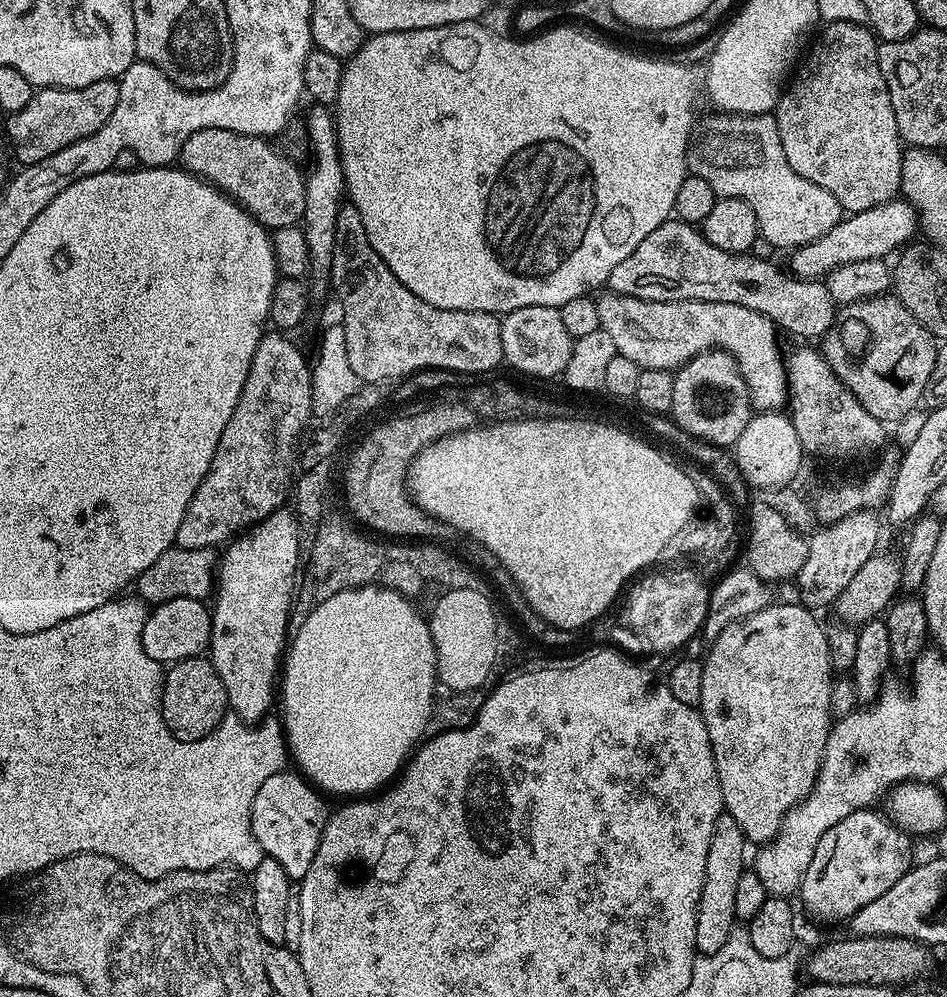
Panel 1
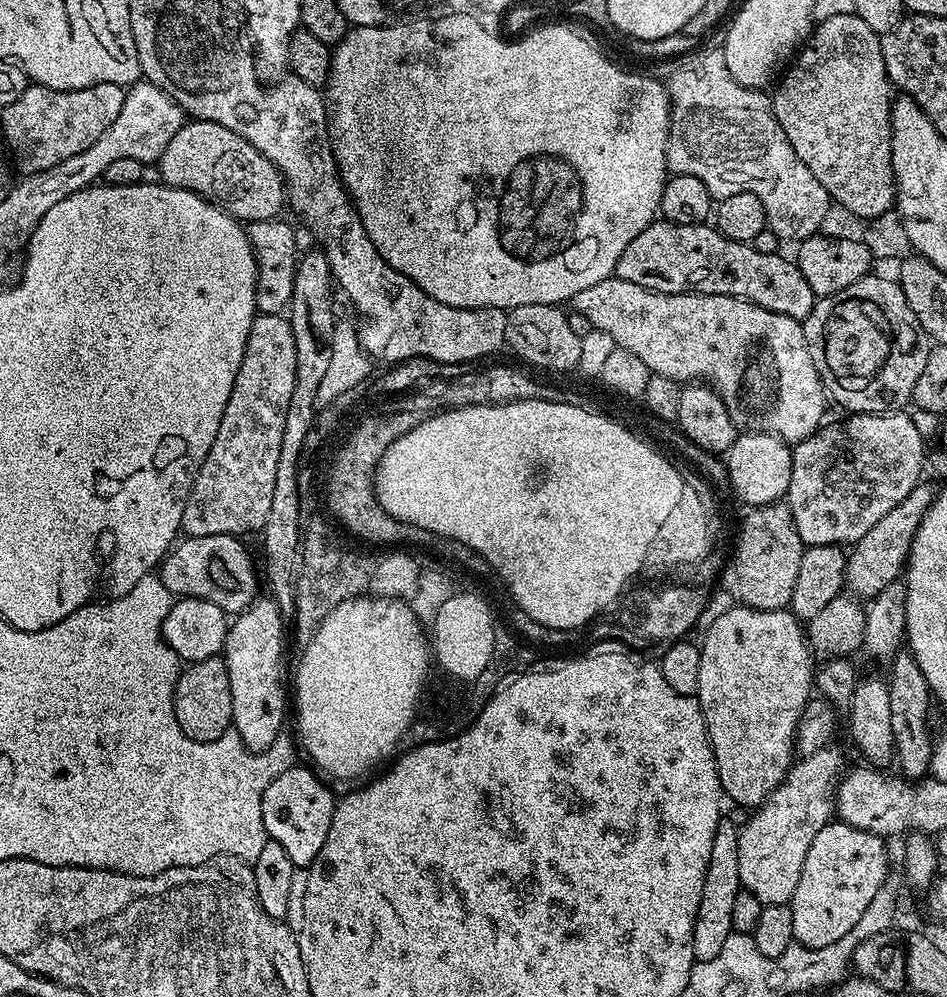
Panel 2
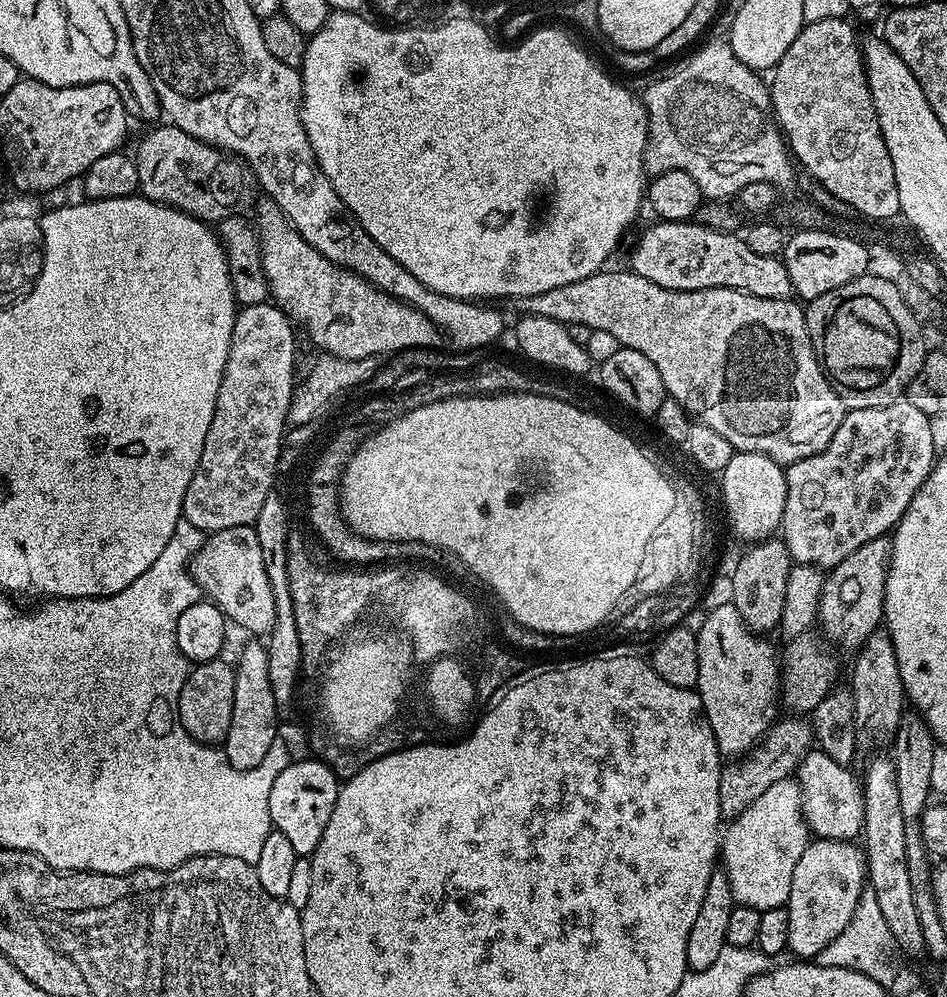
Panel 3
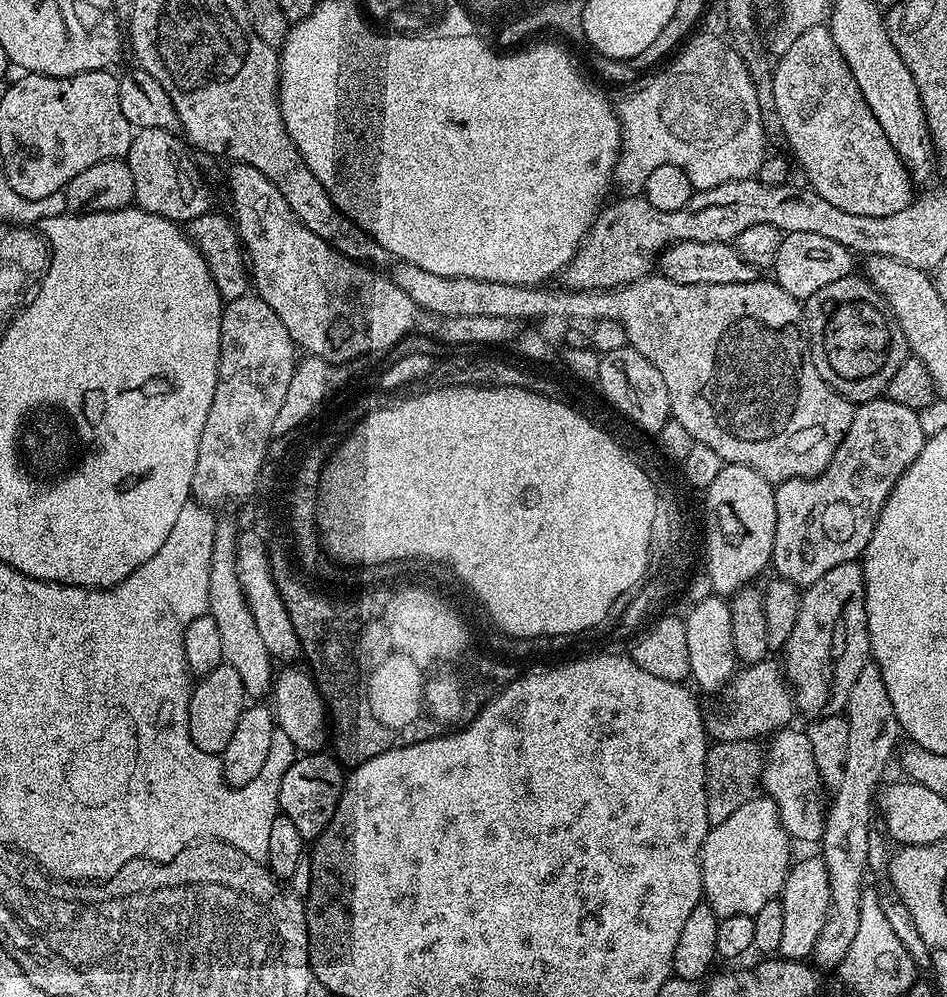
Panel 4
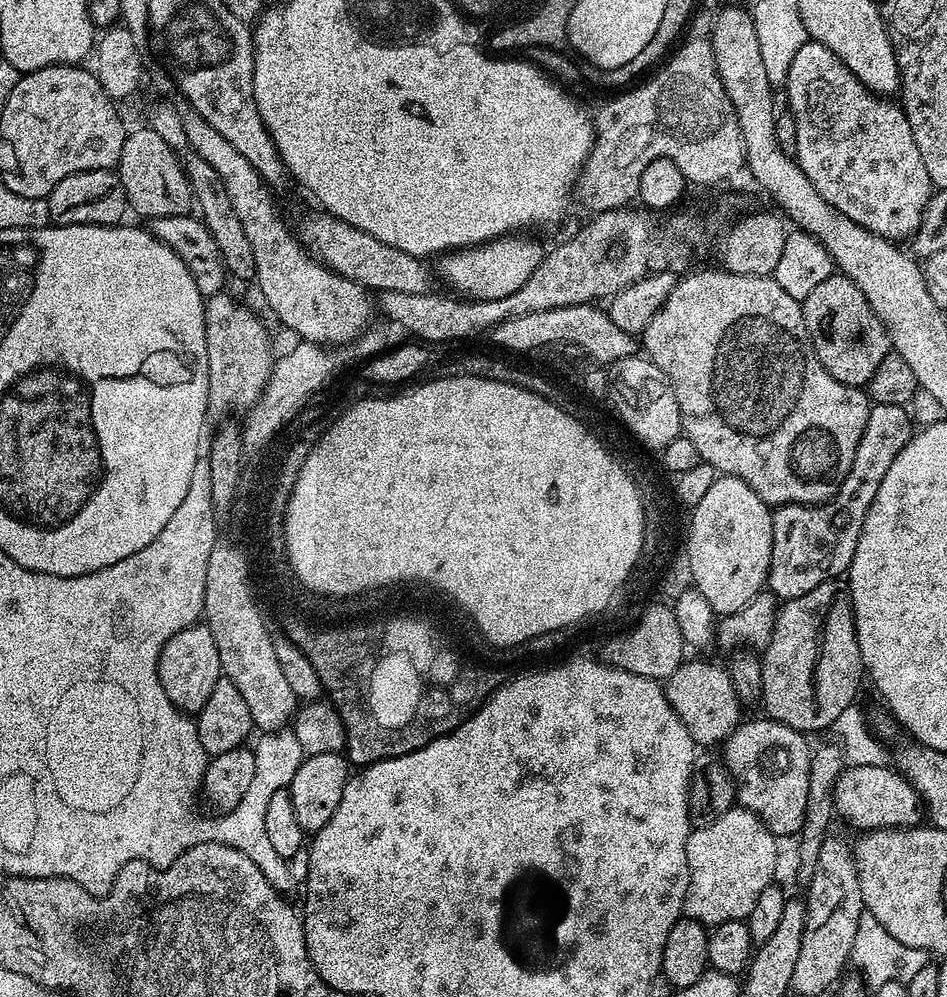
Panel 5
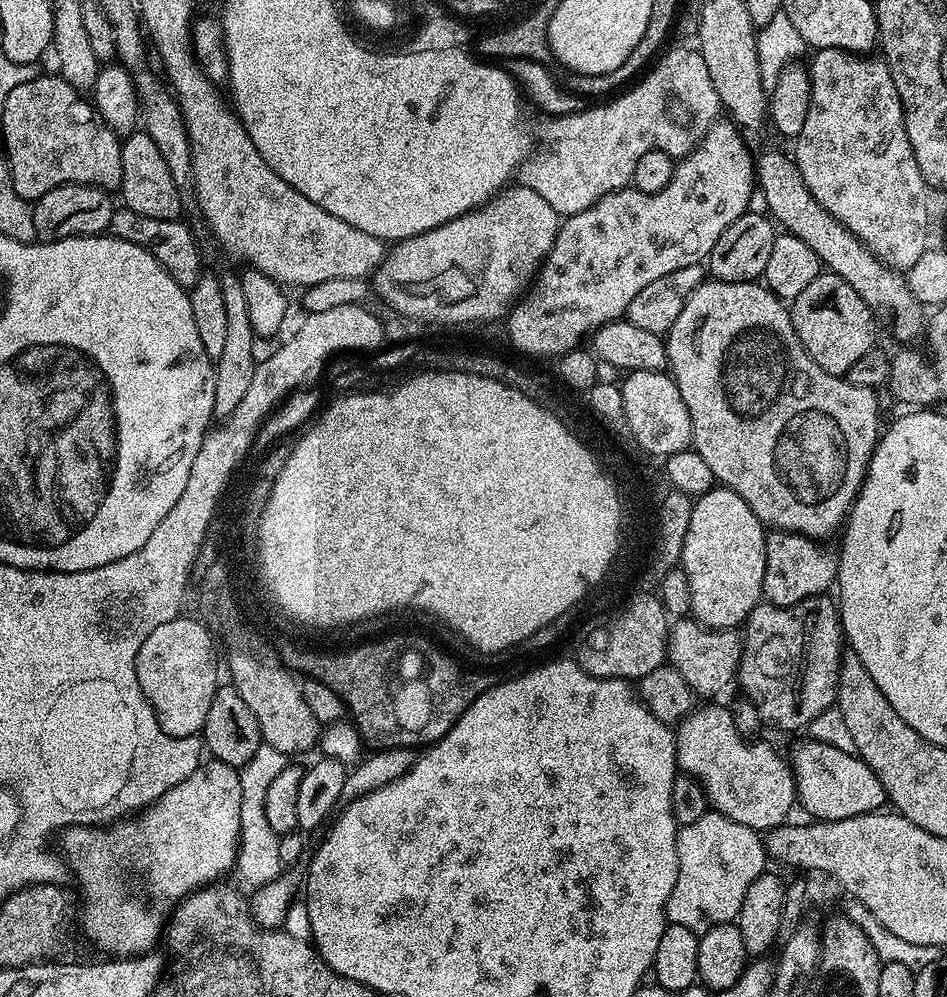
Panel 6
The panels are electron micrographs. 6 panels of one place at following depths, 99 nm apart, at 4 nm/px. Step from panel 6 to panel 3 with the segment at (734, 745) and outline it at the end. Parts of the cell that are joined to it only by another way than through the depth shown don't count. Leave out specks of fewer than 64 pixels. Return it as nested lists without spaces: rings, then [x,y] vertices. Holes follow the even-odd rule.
[[[813,750],[802,758],[802,762],[796,767],[794,779],[800,785],[800,793],[804,801],[802,810],[804,820],[808,823],[808,831],[813,837],[822,840],[851,840],[855,841],[864,831],[864,789],[858,776],[852,773],[851,767],[834,762],[834,758],[827,756],[825,752]]]

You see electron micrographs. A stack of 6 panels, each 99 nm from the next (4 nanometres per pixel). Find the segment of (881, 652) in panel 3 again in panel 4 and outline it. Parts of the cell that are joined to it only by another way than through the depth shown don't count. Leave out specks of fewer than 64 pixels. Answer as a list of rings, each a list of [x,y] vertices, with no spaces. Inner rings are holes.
[[[875,662],[866,663],[859,671],[858,679],[851,687],[846,719],[850,726],[846,774],[842,774],[842,782],[834,789],[833,796],[836,797],[833,800],[831,797],[827,807],[822,841],[822,859],[830,878],[832,901],[826,926],[822,926],[822,934],[818,934],[818,942],[814,942],[810,957],[811,963],[820,970],[839,969],[840,963],[846,958],[846,950],[850,950],[850,942],[854,942],[854,934],[858,934],[860,894],[866,887],[864,872],[869,871],[868,851],[870,829],[873,827],[874,797],[885,779],[883,776],[888,763],[891,760],[893,763],[902,736],[900,723],[894,714],[894,702],[890,702],[890,694],[886,694],[886,681]]]

